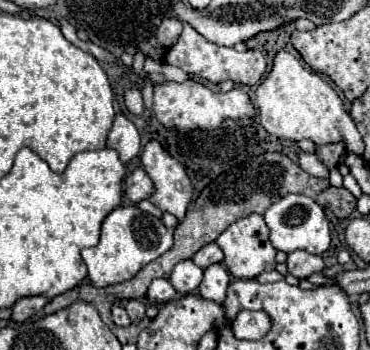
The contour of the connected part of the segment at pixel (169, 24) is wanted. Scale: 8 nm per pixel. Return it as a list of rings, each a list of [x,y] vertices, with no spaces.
[[[163,19],[161,25],[159,25],[159,29],[157,29],[159,43],[165,45],[165,47],[171,47],[175,43],[175,39],[179,39],[181,29],[183,29],[183,25],[179,21],[175,21],[175,19]]]

